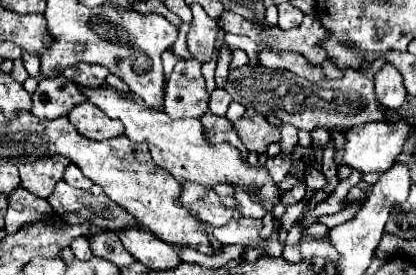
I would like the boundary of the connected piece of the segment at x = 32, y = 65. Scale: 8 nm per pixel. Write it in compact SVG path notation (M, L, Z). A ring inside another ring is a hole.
M24 51L24 53L22 53L22 61L24 61L24 67L26 67L28 75L30 75L30 77L36 77L38 71L40 71L40 55Z

